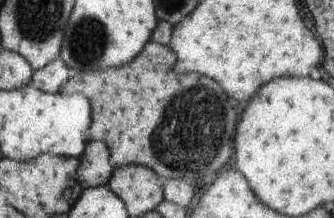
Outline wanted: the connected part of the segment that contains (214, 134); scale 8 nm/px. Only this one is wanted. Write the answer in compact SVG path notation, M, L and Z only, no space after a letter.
M150 41L145 43L145 49L141 55L137 55L133 61L121 65L121 67L109 67L109 69L99 69L99 71L77 71L71 79L68 79L64 85L61 85L59 92L62 94L83 94L89 100L91 106L91 125L86 131L88 141L101 140L110 151L110 160L114 168L123 167L123 165L145 165L153 169L157 175L163 177L166 181L169 179L179 179L187 184L197 186L195 181L205 181L201 185L210 185L219 175L220 171L227 167L227 162L231 159L234 151L234 137L237 125L237 113L235 107L231 105L229 97L223 93L223 89L209 77L197 75L197 73L186 73L185 75L175 75L173 65L175 65L175 54L168 45L161 45Z

